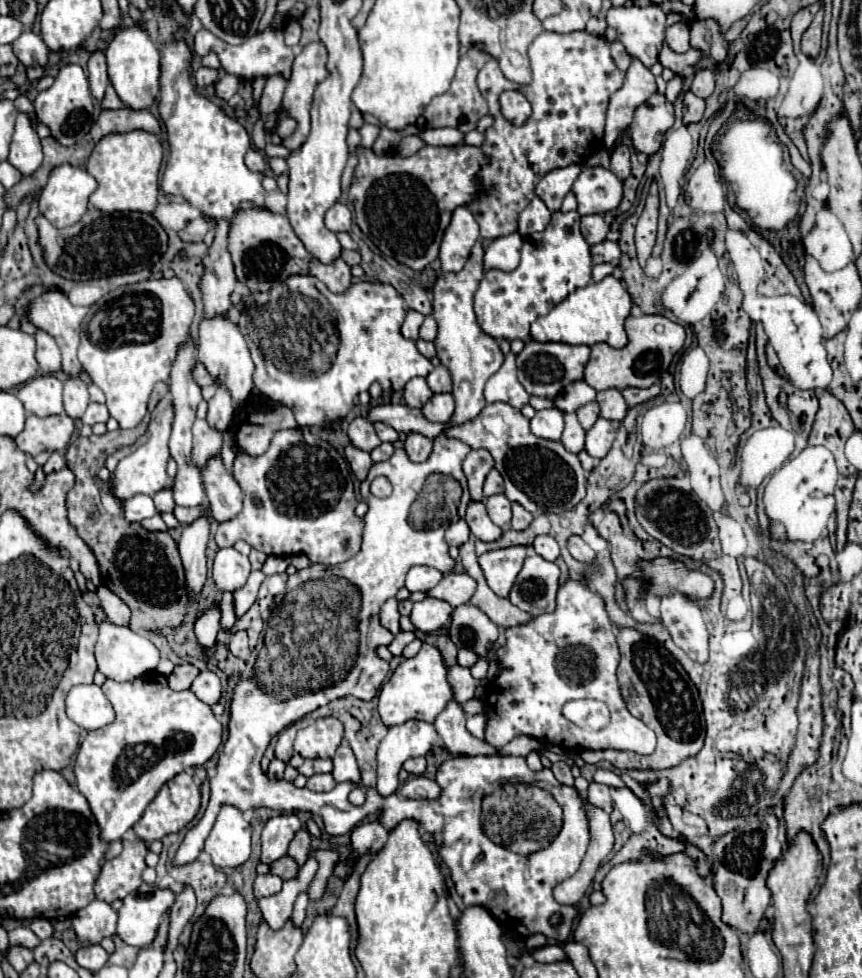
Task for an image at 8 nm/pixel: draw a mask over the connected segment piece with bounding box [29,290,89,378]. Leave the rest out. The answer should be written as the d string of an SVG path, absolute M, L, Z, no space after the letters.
M47 290L43 292L39 298L35 298L33 308L29 310L29 320L33 320L33 324L41 330L45 330L49 336L55 338L57 346L61 348L61 356L63 356L63 372L69 376L79 376L81 374L81 364L77 360L77 348L79 348L79 328L81 328L81 320L85 318L85 314L89 312L87 306L73 306L67 298L65 292L61 290Z

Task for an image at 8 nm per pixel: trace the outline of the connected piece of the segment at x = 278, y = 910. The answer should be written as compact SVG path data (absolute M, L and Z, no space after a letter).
M309 858L293 880L283 882L281 892L259 900L261 914L263 914L265 922L267 922L273 930L283 928L285 922L291 918L295 898L297 898L301 892L307 892L311 880L315 878L315 872L317 872L317 860L315 860L315 858Z

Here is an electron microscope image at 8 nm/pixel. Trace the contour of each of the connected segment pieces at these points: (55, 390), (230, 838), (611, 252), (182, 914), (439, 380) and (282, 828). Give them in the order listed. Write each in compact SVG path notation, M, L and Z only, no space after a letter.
M39 376L31 382L25 382L19 388L17 398L25 404L27 412L45 418L63 412L61 392L63 384L55 376Z
M223 806L211 834L205 840L205 852L219 868L235 868L251 856L251 824L235 806Z
M601 242L601 244L595 244L591 246L591 256L593 256L593 262L595 264L601 264L601 262L609 262L613 266L619 264L619 258L621 258L621 248L617 242Z
M187 886L181 894L177 894L177 900L169 914L169 932L167 932L167 944L165 944L167 956L171 956L173 950L179 946L179 936L181 936L185 924L193 918L193 914L195 914L195 894Z
M437 366L429 376L427 376L427 384L433 392L451 392L451 374L445 366Z
M281 814L277 818L271 818L261 834L261 862L273 864L281 856L287 854L287 846L295 832L301 828L301 822L295 814Z

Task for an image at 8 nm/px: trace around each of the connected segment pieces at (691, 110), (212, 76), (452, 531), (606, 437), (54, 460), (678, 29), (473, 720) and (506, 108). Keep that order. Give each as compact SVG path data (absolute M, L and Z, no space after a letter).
M685 92L683 98L683 124L693 124L693 122L701 122L705 112L705 100L697 98L693 92Z
M199 68L197 72L195 72L195 84L197 84L197 88L207 88L207 86L211 86L215 80L217 80L217 76L219 76L219 72L217 70L211 70L211 68Z
M461 518L459 522L455 522L455 524L451 524L449 528L447 528L447 532L445 532L445 542L449 544L449 546L463 546L467 540L469 540L469 526L467 526L467 522Z
M599 418L593 428L587 432L587 442L585 442L585 450L589 452L589 456L593 456L595 460L601 460L607 456L607 452L613 446L613 440L617 436L617 430L613 428L613 424L605 418Z
M53 452L53 454L49 456L49 460L43 464L43 472L45 472L45 474L57 472L57 470L61 470L61 468L65 468L65 458L63 458L59 452Z
M673 24L665 32L667 44L673 52L687 52L691 48L689 44L689 24Z
M483 714L467 716L467 730L469 730L473 736L483 738L483 732L485 732L485 716L483 716Z
M505 92L501 96L501 108L503 116L515 126L523 124L531 116L531 104L519 92Z

